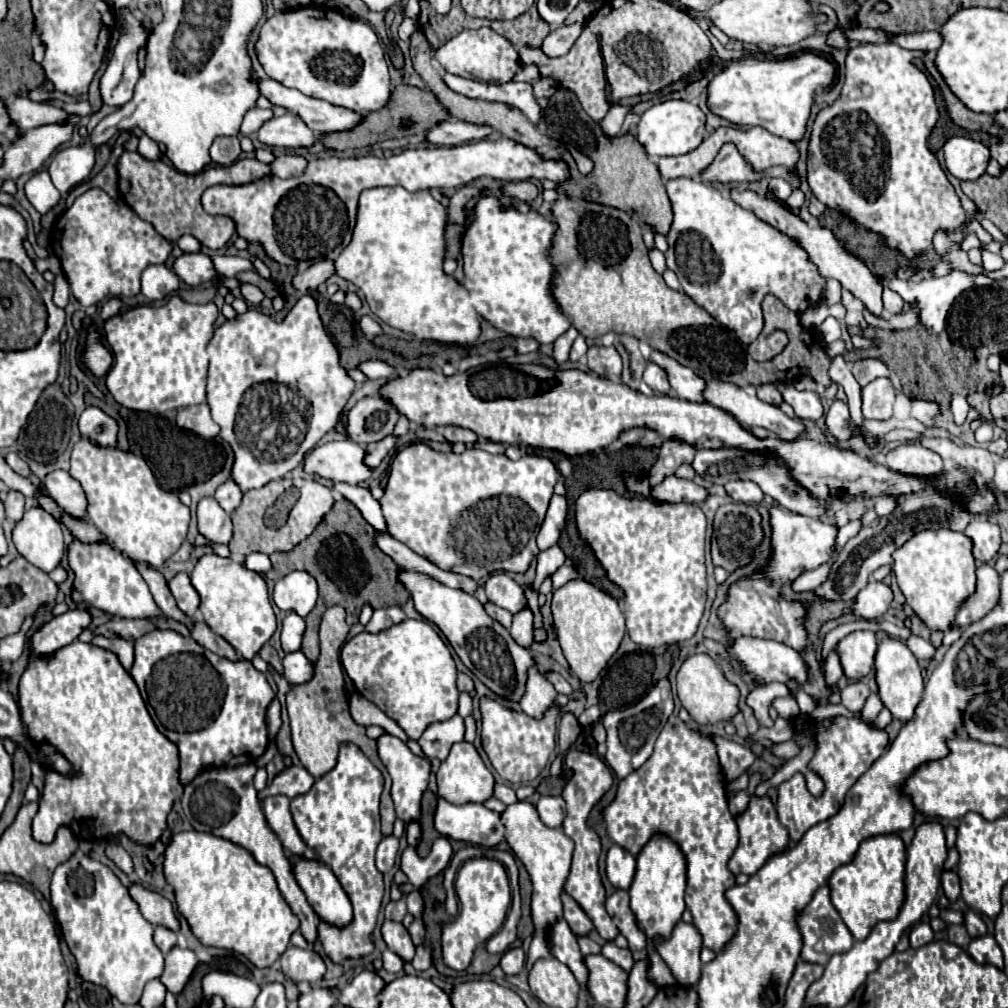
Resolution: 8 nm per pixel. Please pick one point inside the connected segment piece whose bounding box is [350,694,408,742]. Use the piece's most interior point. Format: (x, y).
(363, 712)

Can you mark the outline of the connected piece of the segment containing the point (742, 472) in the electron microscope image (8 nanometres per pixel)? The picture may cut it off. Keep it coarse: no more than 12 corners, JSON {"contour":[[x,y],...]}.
{"contour":[[736,448],[700,450],[696,474],[712,484],[756,482],[790,512],[818,518],[824,502],[772,458]]}

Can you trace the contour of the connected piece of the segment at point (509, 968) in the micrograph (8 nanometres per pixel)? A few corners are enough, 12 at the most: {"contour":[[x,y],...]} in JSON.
{"contour":[[522,948],[502,954],[500,966],[506,974],[518,974],[524,968]]}

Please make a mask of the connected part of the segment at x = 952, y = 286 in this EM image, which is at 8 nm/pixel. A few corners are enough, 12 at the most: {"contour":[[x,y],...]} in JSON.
{"contour":[[950,272],[922,282],[888,280],[918,310],[932,334],[946,326],[952,302],[970,286],[990,286],[978,274]]}

